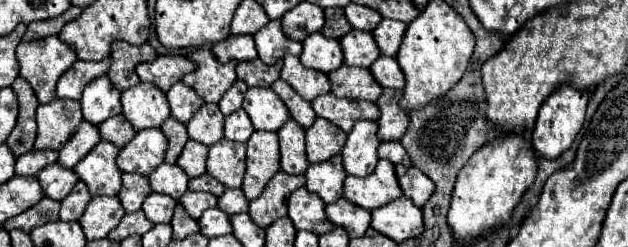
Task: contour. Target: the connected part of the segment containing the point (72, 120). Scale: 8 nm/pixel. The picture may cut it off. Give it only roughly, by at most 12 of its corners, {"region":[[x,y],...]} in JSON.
{"region":[[79,101],[39,105],[35,149],[59,151],[83,117]]}

